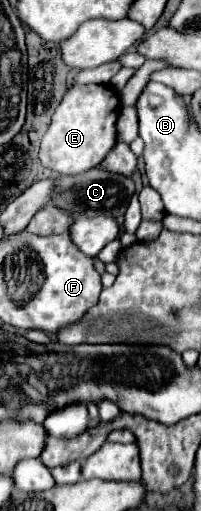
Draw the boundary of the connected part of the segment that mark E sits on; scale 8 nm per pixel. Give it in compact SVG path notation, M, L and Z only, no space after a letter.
M86 84L86 86L72 86L60 106L56 108L54 116L52 116L52 124L46 132L46 136L42 138L42 146L40 146L40 162L56 172L56 174L80 174L84 170L90 170L94 166L98 166L106 154L112 150L112 146L116 144L116 120L118 120L118 112L120 112L120 98L118 98L118 90L112 84Z

